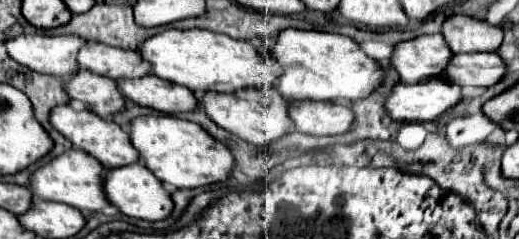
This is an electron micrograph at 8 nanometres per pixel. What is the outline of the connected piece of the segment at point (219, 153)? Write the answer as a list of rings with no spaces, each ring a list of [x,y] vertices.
[[[140,116],[132,120],[130,140],[140,152],[142,162],[160,178],[164,184],[176,188],[198,188],[216,182],[224,182],[232,176],[234,156],[216,138],[208,136],[204,128],[194,122],[186,122],[174,116]]]

